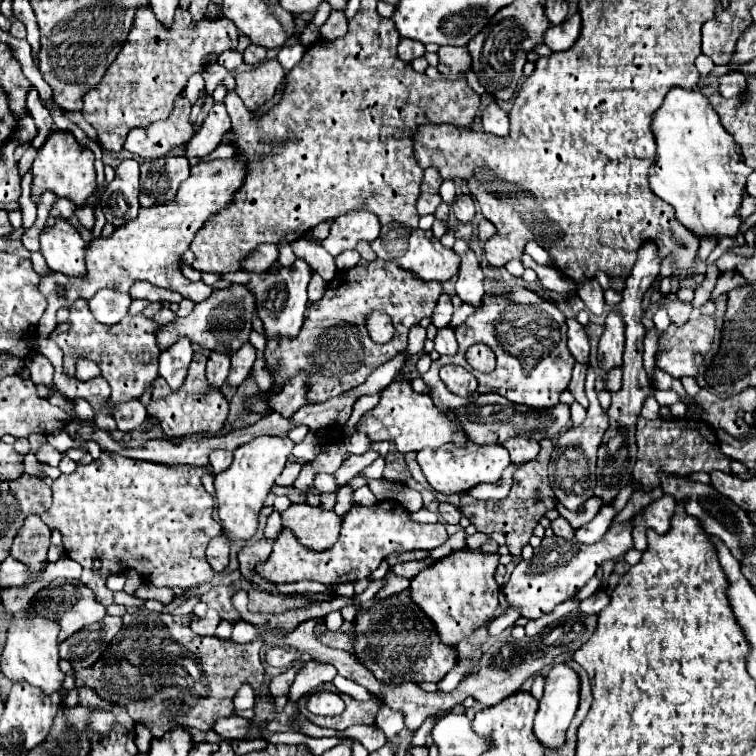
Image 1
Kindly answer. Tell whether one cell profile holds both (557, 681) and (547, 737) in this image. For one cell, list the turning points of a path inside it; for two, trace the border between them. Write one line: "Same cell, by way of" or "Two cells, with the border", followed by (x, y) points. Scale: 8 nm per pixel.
Same cell, by way of (555, 709)

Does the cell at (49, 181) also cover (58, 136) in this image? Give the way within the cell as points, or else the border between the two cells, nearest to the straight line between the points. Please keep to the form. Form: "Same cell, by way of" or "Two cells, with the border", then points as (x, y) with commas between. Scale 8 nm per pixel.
Same cell, by way of (58, 166)

